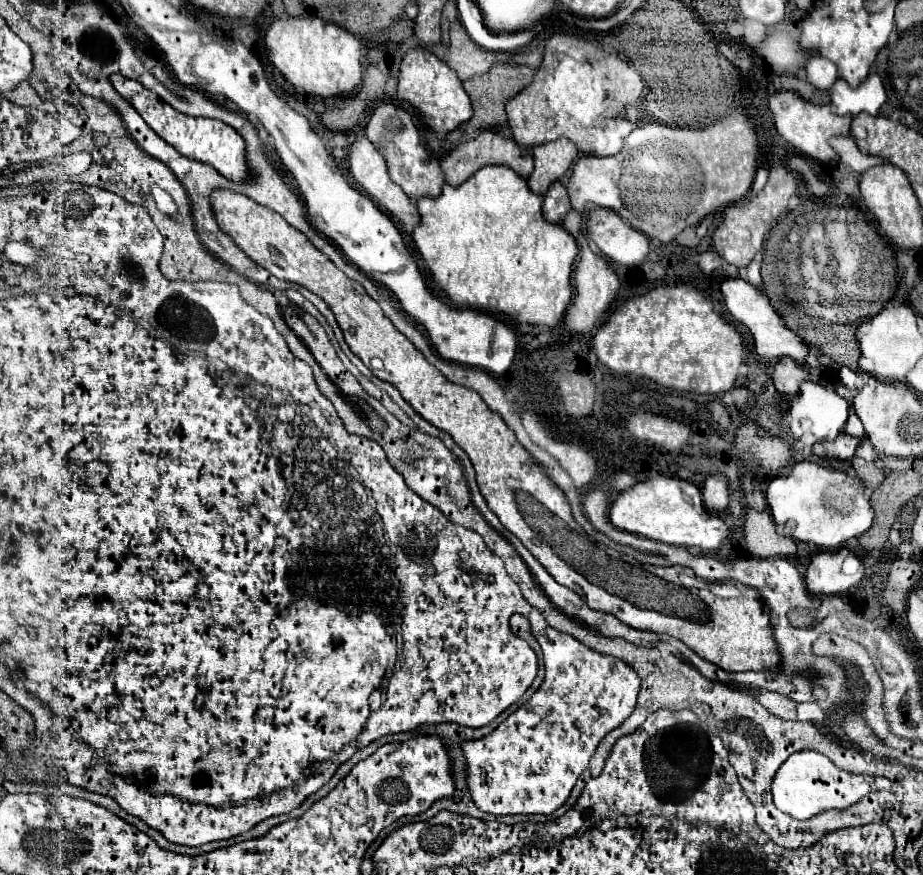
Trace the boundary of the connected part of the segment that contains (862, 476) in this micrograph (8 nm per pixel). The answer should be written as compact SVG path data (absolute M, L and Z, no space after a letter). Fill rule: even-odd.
M858 457L852 459L852 467L854 467L858 479L860 479L868 489L876 489L876 487L884 481L884 477L886 477L886 473L880 471L874 463L868 463L868 461L858 459Z

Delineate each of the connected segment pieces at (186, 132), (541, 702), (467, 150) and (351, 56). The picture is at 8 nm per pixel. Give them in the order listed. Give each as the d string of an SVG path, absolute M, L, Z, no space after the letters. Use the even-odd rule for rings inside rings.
M118 73L110 75L110 83L114 85L114 89L128 101L134 105L134 109L142 115L142 119L166 141L170 143L174 149L178 149L182 155L208 163L212 167L216 167L218 173L222 173L226 179L230 181L250 181L248 175L248 167L246 167L246 157L244 157L244 139L226 123L222 121L214 121L214 119L204 119L204 117L190 117L184 113L178 113L176 109L172 109L168 103L164 103L158 95L154 95L152 91L148 91L144 85L140 85L138 81L126 79Z
M544 619L542 627L532 627L532 633L544 651L544 683L490 735L462 743L470 797L478 809L492 815L550 815L558 807L562 807L576 779L588 767L588 761L594 755L598 743L626 717L630 717L640 691L640 679L632 667L626 667L626 663L588 649L572 635L554 631Z
M480 131L474 139L468 139L466 143L460 143L456 149L452 149L442 161L442 171L446 175L446 183L448 185L462 185L468 177L472 177L476 173L476 169L482 169L486 165L506 165L512 171L516 171L516 175L520 175L522 179L528 179L534 167L534 161L524 159L522 157L522 149L516 145L514 139L506 139L494 131Z
M318 17L276 19L268 27L264 41L274 67L298 91L318 97L334 97L354 91L362 81L360 41L334 23L324 23Z

